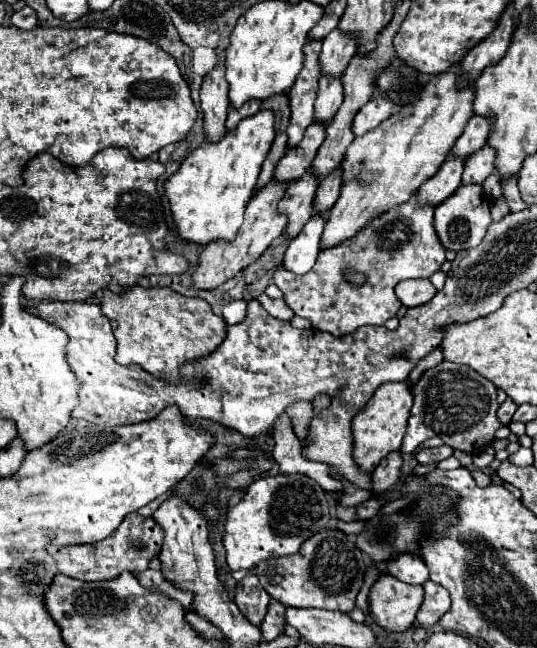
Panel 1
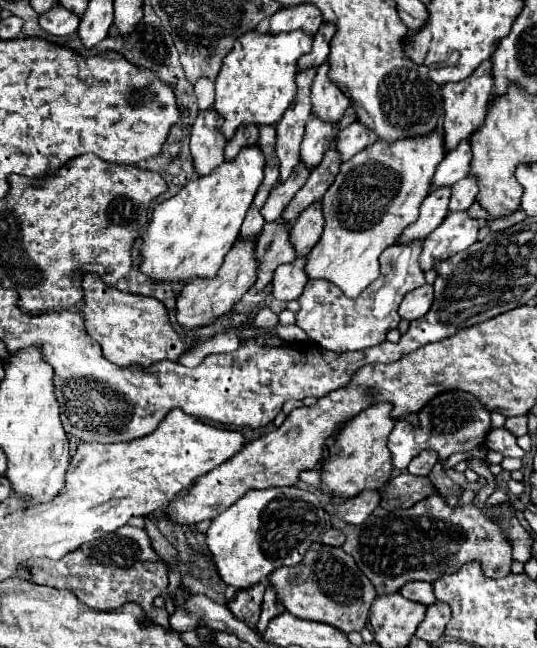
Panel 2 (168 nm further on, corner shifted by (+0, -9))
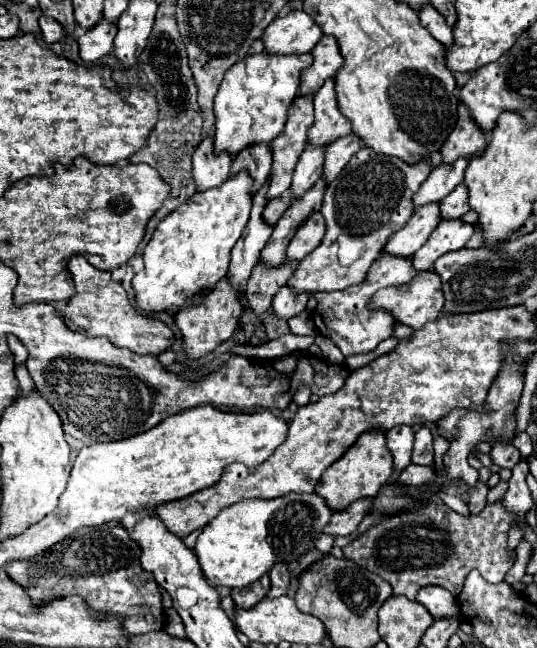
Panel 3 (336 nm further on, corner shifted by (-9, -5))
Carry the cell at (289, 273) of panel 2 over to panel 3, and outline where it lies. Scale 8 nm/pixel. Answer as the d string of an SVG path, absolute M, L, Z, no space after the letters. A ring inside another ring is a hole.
M282 287L272 301L272 313L278 319L290 319L296 317L300 311L304 311L306 303L308 303L306 295L296 295L288 287Z

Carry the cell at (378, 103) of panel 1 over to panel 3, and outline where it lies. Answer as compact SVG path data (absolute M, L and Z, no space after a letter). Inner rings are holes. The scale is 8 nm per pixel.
M350 133L348 137L340 137L340 141L334 141L332 145L326 147L324 153L324 171L322 171L322 181L328 185L338 177L338 173L346 167L350 157L362 147L360 137L356 133Z

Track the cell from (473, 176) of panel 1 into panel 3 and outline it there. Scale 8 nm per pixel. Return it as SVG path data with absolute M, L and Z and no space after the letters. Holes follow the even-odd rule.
M460 183L448 197L444 197L444 201L440 201L440 213L442 219L460 219L466 211L470 211L468 189L464 183Z

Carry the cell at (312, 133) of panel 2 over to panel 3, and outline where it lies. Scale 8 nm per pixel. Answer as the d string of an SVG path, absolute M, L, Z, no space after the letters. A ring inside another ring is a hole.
M306 145L304 153L300 155L300 161L294 169L294 177L292 177L292 185L290 185L292 199L300 199L320 179L322 163L324 163L324 149Z

